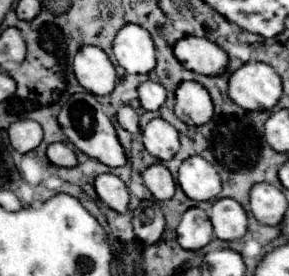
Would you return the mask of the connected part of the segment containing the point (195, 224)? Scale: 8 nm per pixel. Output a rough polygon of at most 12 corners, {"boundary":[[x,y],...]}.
{"boundary":[[198,207],[182,215],[176,233],[182,249],[212,241],[210,219]]}

